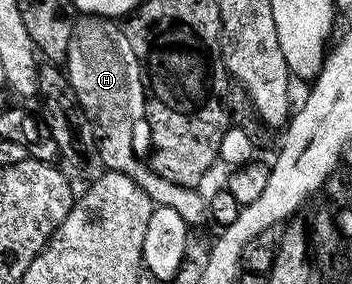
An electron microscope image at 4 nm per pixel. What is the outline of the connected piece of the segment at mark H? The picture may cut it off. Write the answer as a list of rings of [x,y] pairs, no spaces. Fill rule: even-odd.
[[[77,16],[68,52],[68,81],[75,86],[77,99],[95,127],[98,151],[101,152],[105,170],[113,169],[134,179],[134,183],[142,187],[146,195],[150,195],[153,203],[178,211],[178,215],[182,215],[189,226],[196,227],[200,216],[203,218],[206,213],[205,198],[200,198],[201,190],[191,185],[170,183],[170,179],[155,173],[147,160],[140,161],[132,146],[136,124],[139,121],[141,124],[146,117],[146,94],[140,60],[138,55],[134,55],[123,28],[111,17]]]

